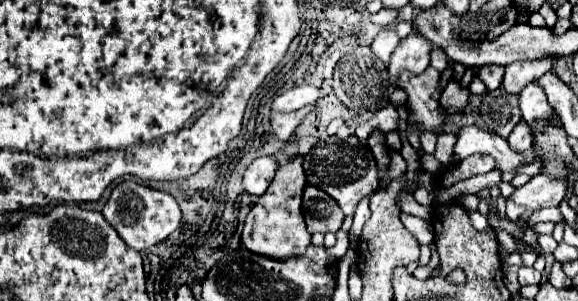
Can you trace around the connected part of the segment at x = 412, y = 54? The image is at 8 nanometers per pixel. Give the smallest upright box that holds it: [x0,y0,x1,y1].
[388,35,432,89]

